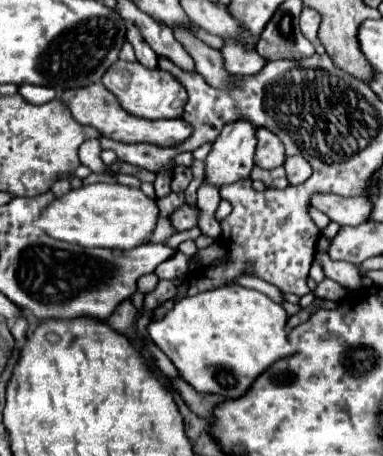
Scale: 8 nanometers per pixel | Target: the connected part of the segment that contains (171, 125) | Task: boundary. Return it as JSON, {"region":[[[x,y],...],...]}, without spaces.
{"region":[[[102,82],[92,84],[88,88],[66,90],[62,94],[62,102],[72,110],[72,116],[76,120],[80,120],[80,124],[94,126],[100,130],[102,136],[108,136],[108,138],[120,140],[120,142],[148,142],[148,144],[156,144],[156,146],[176,146],[176,144],[182,144],[188,138],[188,134],[192,134],[192,126],[182,118],[144,120],[144,118],[132,116],[130,112],[120,108],[116,96],[112,92],[108,92]]]}

